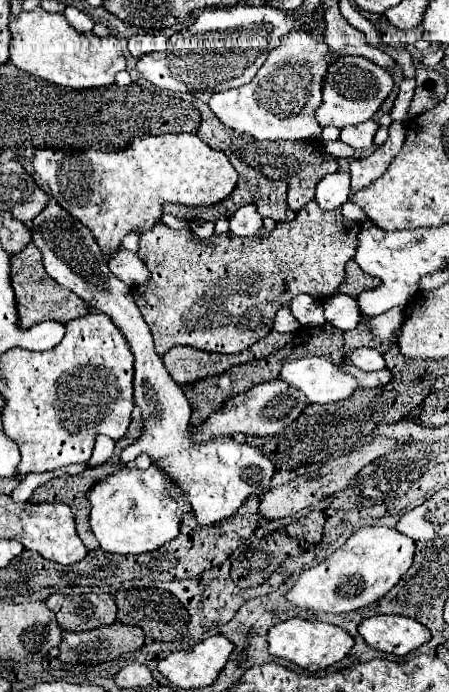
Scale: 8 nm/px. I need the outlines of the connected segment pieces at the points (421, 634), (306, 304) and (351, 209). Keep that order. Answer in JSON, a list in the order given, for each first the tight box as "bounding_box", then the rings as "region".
[{"bounding_box":[358,616,430,656],"region":[[[372,616],[358,630],[370,648],[396,656],[406,656],[430,640],[430,630],[406,616]]]},{"bounding_box":[290,294,326,326],"region":[[[298,294],[298,296],[294,296],[294,300],[290,304],[290,310],[292,310],[292,316],[302,326],[322,326],[326,322],[322,302],[316,300],[310,294]]]},{"bounding_box":[341,201,368,222],"region":[[[348,201],[342,206],[341,212],[347,220],[365,222],[368,220],[363,210],[356,204]]]}]

